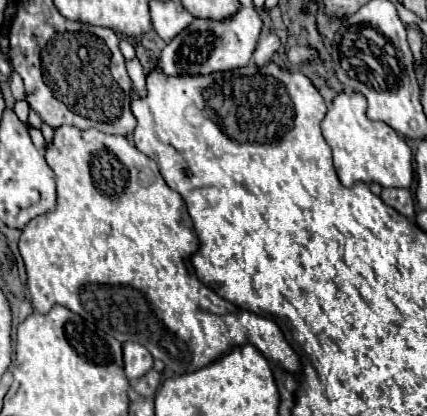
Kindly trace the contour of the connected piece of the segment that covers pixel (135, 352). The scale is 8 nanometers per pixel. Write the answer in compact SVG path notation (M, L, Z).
M123 343L123 361L125 361L125 375L129 381L143 377L153 367L151 353L139 343Z

